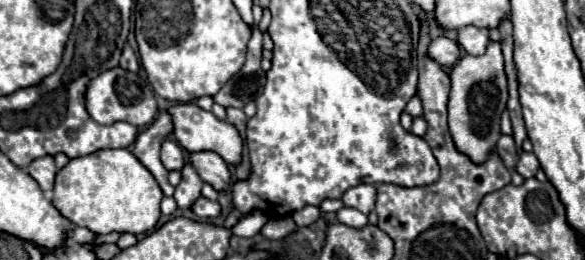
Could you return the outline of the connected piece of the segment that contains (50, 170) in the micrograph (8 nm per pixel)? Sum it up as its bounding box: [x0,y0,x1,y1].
[27,155,57,191]

